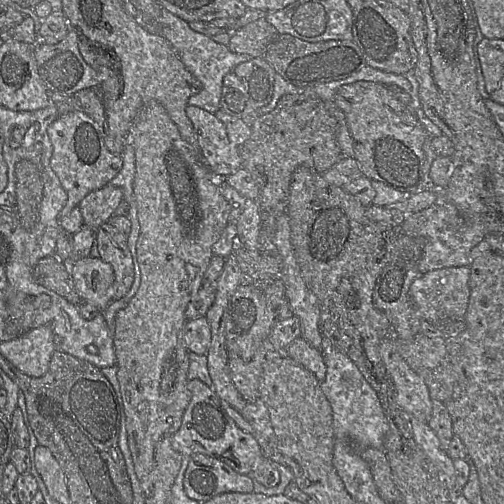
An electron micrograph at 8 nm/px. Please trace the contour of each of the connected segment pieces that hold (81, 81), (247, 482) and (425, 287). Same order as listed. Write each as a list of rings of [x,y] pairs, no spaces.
[[[70,28],[66,37],[55,45],[43,42],[34,45],[38,73],[48,96],[52,94],[74,95],[83,89],[99,87],[98,72],[84,61],[78,48],[78,42],[78,31]]]
[[[190,455],[191,460],[184,474],[187,496],[199,503],[228,492],[253,492],[253,479],[240,474],[222,460],[204,455]]]
[[[449,267],[427,272],[411,284],[409,297],[421,320],[428,323],[439,321],[455,321],[464,319],[470,298],[470,268]]]

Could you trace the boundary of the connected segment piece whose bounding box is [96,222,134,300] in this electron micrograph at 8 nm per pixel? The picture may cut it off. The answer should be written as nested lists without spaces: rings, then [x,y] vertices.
[[[109,222],[96,231],[99,258],[112,266],[114,272],[113,300],[124,297],[134,281],[134,265],[127,241]]]

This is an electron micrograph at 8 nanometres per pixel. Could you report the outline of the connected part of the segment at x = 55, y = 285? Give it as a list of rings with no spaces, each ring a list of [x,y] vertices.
[[[55,255],[42,258],[33,268],[34,281],[56,294],[62,296],[74,305],[82,302],[75,289],[70,274],[70,264],[60,261]]]

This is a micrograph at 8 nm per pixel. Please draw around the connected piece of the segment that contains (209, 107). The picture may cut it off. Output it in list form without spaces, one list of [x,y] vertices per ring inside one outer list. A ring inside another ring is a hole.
[[[162,8],[159,17],[159,34],[168,40],[178,53],[181,61],[202,84],[202,89],[189,97],[188,104],[200,107],[210,113],[216,113],[220,108],[223,79],[226,74],[232,72],[240,63],[252,57],[245,54],[237,54],[229,50],[227,45],[215,42],[212,37],[200,34],[192,30],[187,21]]]

